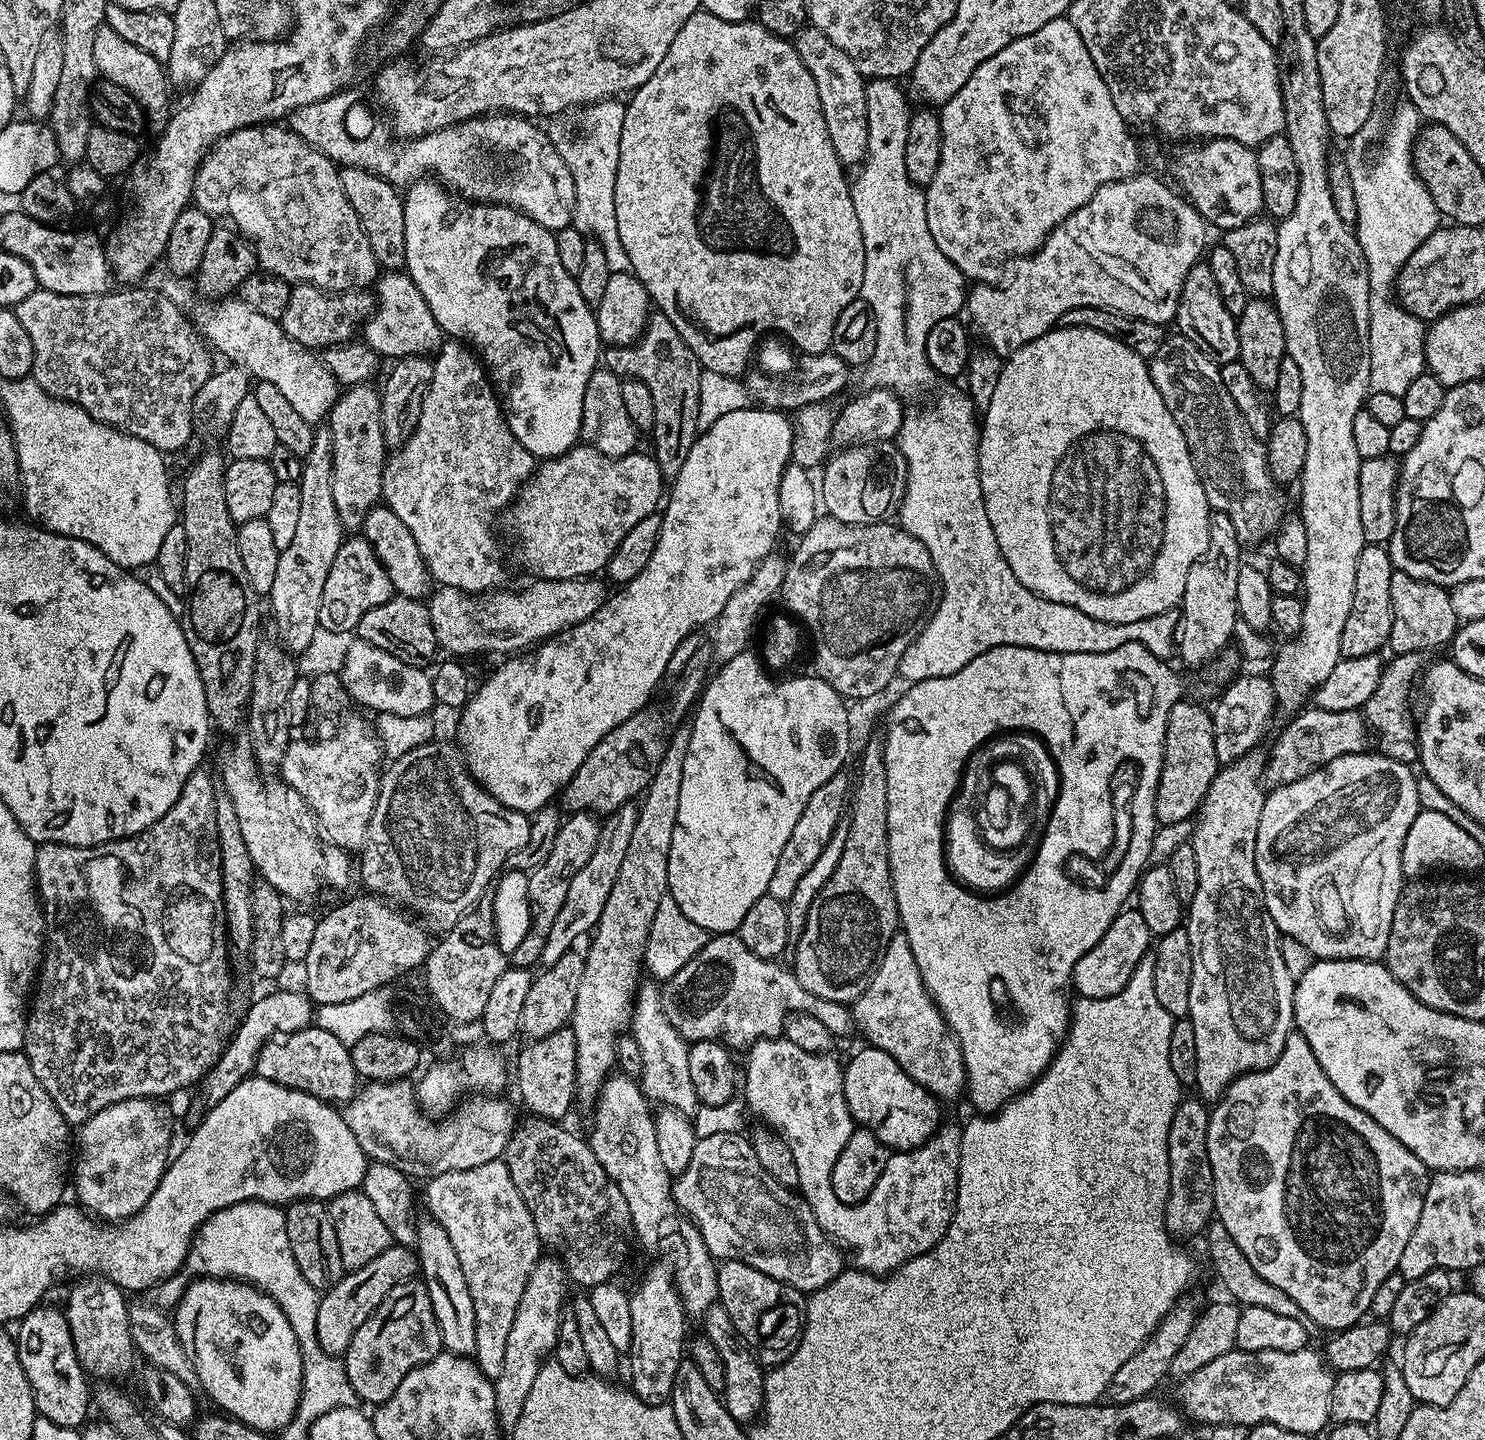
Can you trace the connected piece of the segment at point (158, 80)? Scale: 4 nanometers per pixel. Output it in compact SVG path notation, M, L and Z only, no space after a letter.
M103 26L94 35L94 62L104 80L122 86L122 90L126 90L139 102L151 127L153 124L156 130L163 129L170 115L170 107L168 108L170 81L165 65L161 61L150 58L146 50L138 50L138 46L126 42L126 38L122 38L122 34L116 33L113 28Z

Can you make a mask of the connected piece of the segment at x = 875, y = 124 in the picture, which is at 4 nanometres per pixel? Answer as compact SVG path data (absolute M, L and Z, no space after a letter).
M873 79L868 84L866 114L868 115L868 157L859 165L856 180L851 181L852 201L858 214L858 226L862 230L862 242L866 250L866 270L862 274L860 296L874 310L878 326L878 342L874 354L863 365L865 385L868 388L888 388L897 394L916 392L934 380L930 362L926 358L926 337L934 322L953 319L956 311L966 304L966 277L938 250L930 226L926 226L925 189L906 174L906 130L910 107L904 92L896 80Z

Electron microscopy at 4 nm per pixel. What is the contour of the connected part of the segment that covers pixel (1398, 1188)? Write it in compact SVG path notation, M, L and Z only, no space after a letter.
M1295 1030L1288 1033L1286 1046L1282 1046L1282 1054L1278 1054L1278 1062L1237 1078L1209 1111L1206 1150L1210 1150L1210 1171L1214 1174L1215 1219L1230 1230L1230 1238L1238 1242L1238 1250L1246 1254L1250 1266L1254 1266L1254 1270L1258 1270L1270 1286L1278 1286L1278 1290L1290 1294L1313 1325L1316 1323L1320 1328L1339 1330L1361 1323L1369 1315L1378 1286L1382 1286L1382 1282L1399 1269L1402 1250L1406 1250L1406 1242L1410 1242L1410 1234L1414 1234L1414 1226L1418 1226L1418 1214L1422 1214L1422 1202L1430 1179L1427 1166L1409 1148L1402 1146L1394 1134L1378 1126L1370 1114L1358 1110L1358 1106L1346 1102L1346 1098L1338 1094L1334 1082L1330 1082L1322 1066L1318 1066L1318 1058L1314 1058L1310 1042L1306 1042L1306 1038Z

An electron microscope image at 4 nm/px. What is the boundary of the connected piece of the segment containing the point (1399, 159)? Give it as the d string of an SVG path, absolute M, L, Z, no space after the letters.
M1401 102L1392 112L1388 133L1380 144L1380 153L1367 164L1358 157L1347 157L1348 177L1353 183L1357 199L1356 240L1362 246L1369 269L1398 270L1410 254L1441 227L1442 217L1434 206L1430 190L1412 165L1412 145L1422 127L1420 111L1407 102Z

